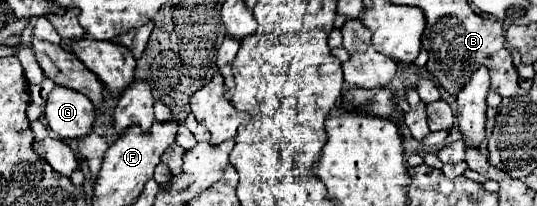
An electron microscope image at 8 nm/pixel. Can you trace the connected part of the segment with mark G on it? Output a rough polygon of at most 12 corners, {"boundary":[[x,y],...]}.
{"boundary":[[55,85],[45,119],[57,137],[91,131],[95,107],[83,93]]}

